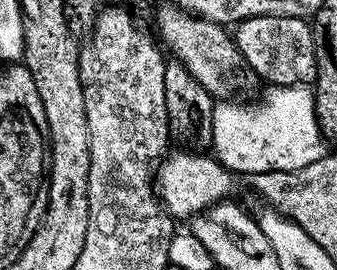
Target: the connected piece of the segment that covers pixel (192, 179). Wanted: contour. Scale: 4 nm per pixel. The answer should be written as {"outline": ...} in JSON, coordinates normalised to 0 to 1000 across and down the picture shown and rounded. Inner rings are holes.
{"outline":[[[540,556],[522,559],[519,570],[496,567],[478,589],[463,630],[463,704],[487,752],[493,789],[507,807],[564,815],[579,793],[599,789],[623,763],[638,763],[644,748],[680,737],[691,722],[682,715],[694,704],[697,648],[674,630],[644,581],[620,567]]]}

